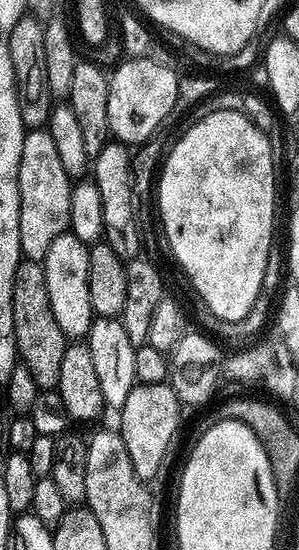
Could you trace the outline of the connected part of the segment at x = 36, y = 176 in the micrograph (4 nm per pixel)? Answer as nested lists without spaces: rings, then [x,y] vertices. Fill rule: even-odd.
[[[46,127],[32,128],[24,135],[19,163],[19,250],[28,260],[42,262],[49,245],[70,229],[69,198],[73,177],[61,166],[57,145]]]

